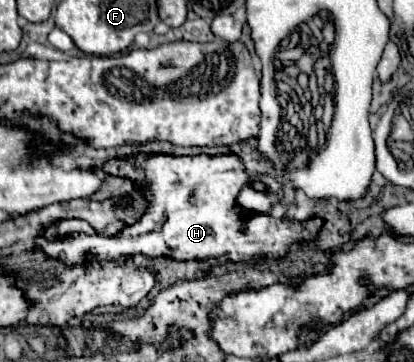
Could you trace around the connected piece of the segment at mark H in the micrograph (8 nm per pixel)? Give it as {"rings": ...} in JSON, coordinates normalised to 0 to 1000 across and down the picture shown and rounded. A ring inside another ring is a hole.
{"rings":[[[336,425],[336,431],[316,431],[307,442],[263,442],[249,453],[249,470],[263,481],[283,481],[283,486],[307,486],[316,497],[326,497],[331,508],[350,508],[350,536],[360,552],[360,580],[355,591],[321,624],[307,624],[283,657],[249,657],[239,652],[210,613],[200,608],[147,608],[143,619],[128,619],[123,630],[114,630],[109,652],[89,657],[89,674],[133,713],[147,713],[162,729],[186,729],[200,718],[205,696],[225,696],[229,707],[239,707],[244,718],[278,718],[287,707],[321,707],[321,702],[355,702],[355,707],[418,707],[428,718],[626,718],[635,707],[645,713],[679,713],[693,696],[698,674],[717,674],[727,663],[751,669],[761,657],[761,646],[775,630],[775,608],[751,608],[737,619],[717,619],[717,613],[679,613],[664,608],[659,597],[635,597],[635,591],[606,591],[601,602],[587,602],[592,586],[582,575],[572,575],[568,547],[577,536],[577,525],[592,508],[611,508],[621,525],[640,525],[640,514],[621,497],[611,497],[606,486],[597,486],[582,470],[582,448],[572,431],[563,425],[543,425],[543,431],[365,431],[365,425]]]}

